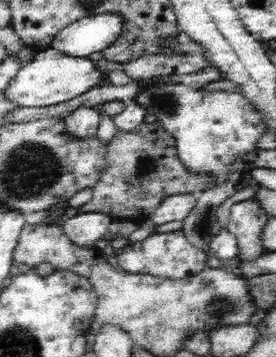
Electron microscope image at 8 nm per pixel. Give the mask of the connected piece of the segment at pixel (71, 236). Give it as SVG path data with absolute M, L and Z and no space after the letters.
M77 213L60 223L62 233L70 243L78 247L99 249L102 235L111 223L111 217L102 213Z

